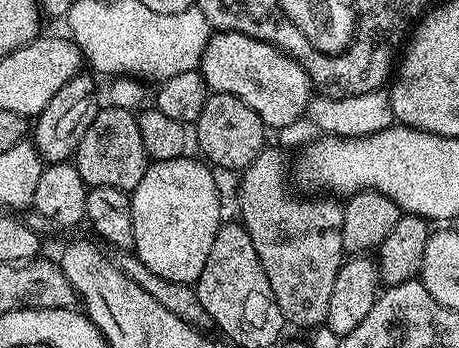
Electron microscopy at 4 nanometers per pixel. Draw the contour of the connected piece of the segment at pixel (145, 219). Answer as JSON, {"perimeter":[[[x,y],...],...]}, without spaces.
{"perimeter":[[[184,154],[172,160],[148,163],[141,182],[137,182],[130,197],[135,255],[153,270],[153,274],[161,274],[161,278],[169,278],[169,282],[194,285],[201,270],[205,270],[205,258],[209,258],[209,250],[213,250],[213,238],[224,216],[219,205],[219,188],[215,185],[216,173],[202,159],[190,160],[189,156]]]}

